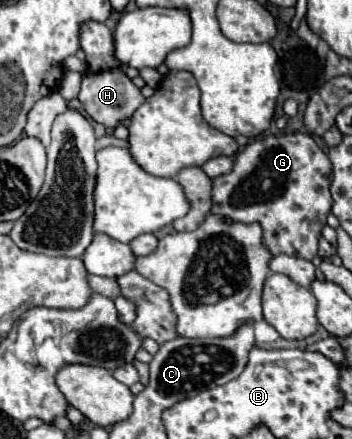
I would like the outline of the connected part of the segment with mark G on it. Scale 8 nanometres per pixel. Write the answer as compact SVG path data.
M265 134L235 154L229 174L213 180L211 214L223 216L229 224L261 224L263 246L273 256L287 254L313 260L321 228L333 204L329 184L331 162L311 134Z

